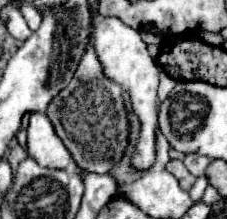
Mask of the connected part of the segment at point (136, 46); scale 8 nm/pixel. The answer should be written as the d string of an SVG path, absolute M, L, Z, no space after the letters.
M98 17L96 21L96 33L94 33L94 47L98 53L98 59L104 65L106 77L120 83L124 91L130 93L132 99L132 111L140 117L142 129L140 129L140 143L136 147L136 155L132 159L134 167L146 169L156 161L156 149L154 149L154 129L158 119L158 107L156 107L156 89L158 89L158 67L154 59L148 53L148 45L142 41L140 31L134 27L128 27L124 21L116 17Z

